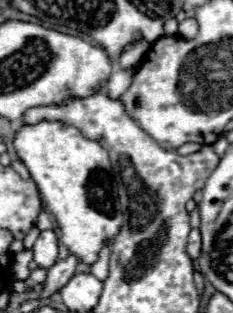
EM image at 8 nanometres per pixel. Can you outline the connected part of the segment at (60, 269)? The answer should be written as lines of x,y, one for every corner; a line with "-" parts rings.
72,253
66,259
56,261
48,269
48,279
44,283
44,297
50,297
54,291
58,291
60,287
64,287
68,283
68,279
74,275
76,265
78,265
78,259

